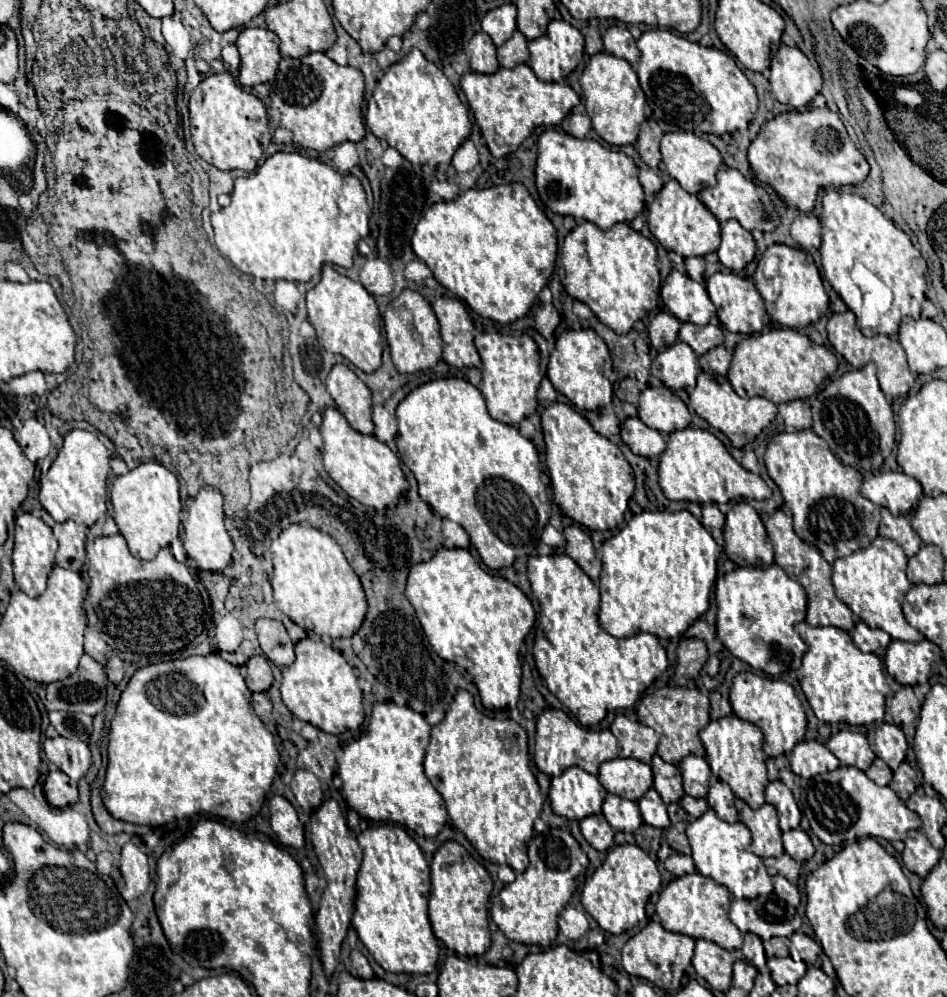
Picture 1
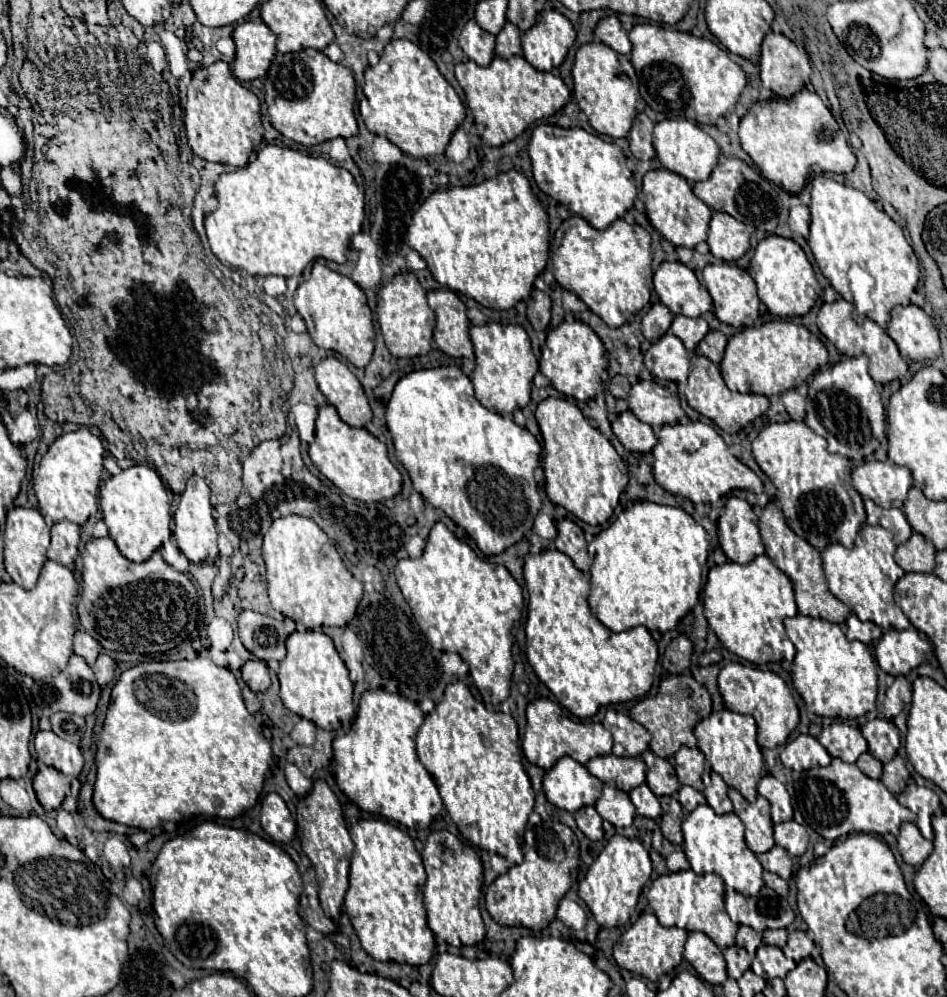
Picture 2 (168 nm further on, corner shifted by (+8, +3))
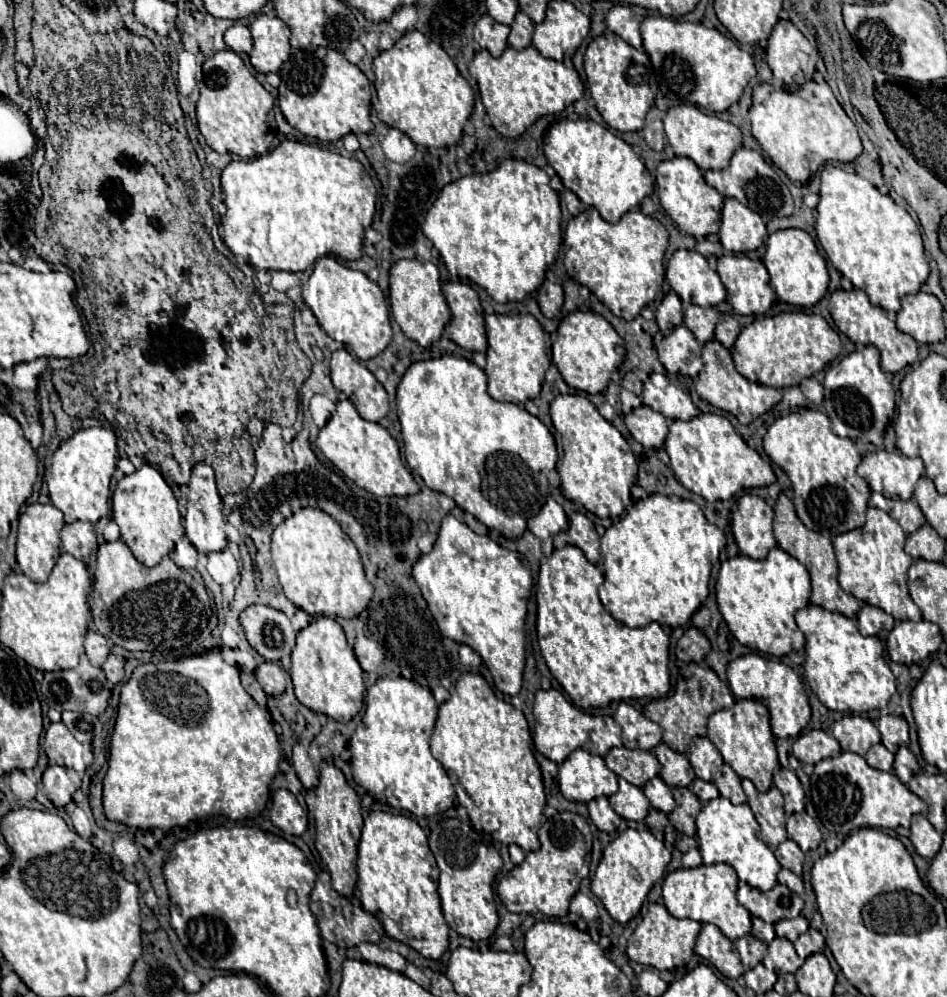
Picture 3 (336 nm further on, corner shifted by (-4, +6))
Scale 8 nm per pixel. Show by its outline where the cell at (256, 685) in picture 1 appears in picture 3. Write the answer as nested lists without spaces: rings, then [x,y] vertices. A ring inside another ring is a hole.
[[[263,662],[255,670],[255,676],[257,676],[257,682],[261,684],[261,688],[269,696],[277,696],[277,694],[281,694],[285,690],[285,672],[275,662]]]

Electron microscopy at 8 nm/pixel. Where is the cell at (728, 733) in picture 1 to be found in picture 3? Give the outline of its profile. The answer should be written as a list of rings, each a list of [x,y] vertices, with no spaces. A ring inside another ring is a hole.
[[[739,700],[731,708],[715,712],[707,724],[707,736],[739,778],[749,778],[759,792],[767,792],[771,788],[773,772],[775,766],[779,766],[779,760],[775,738],[769,728],[769,710],[761,702]]]

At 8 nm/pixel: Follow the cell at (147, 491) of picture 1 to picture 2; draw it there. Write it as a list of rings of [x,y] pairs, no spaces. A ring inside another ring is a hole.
[[[133,465],[119,475],[109,477],[101,485],[101,513],[109,527],[109,537],[119,547],[121,555],[133,563],[143,563],[155,553],[163,541],[171,537],[171,499],[161,477],[147,465]]]

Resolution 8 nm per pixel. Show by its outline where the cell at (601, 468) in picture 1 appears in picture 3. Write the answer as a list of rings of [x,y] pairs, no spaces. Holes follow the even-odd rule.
[[[559,394],[551,402],[551,420],[555,430],[563,436],[563,456],[557,463],[557,472],[561,476],[561,490],[563,494],[585,506],[589,512],[593,512],[599,518],[617,518],[625,510],[625,502],[631,501],[631,486],[637,480],[637,460],[629,448],[629,444],[623,440],[621,432],[609,424],[597,408],[587,400],[587,396],[577,396],[577,394]]]

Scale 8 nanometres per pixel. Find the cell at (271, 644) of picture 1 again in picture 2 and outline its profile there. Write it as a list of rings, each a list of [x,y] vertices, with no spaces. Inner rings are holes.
[[[245,609],[237,615],[237,627],[245,649],[257,659],[281,661],[285,657],[287,631],[281,621]]]

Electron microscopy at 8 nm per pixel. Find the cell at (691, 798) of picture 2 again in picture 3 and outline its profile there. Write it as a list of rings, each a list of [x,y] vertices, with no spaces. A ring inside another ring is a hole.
[[[695,780],[693,786],[691,786],[691,792],[693,792],[703,804],[719,796],[719,790],[715,788],[715,784],[711,784],[711,782],[703,782],[703,780]]]

